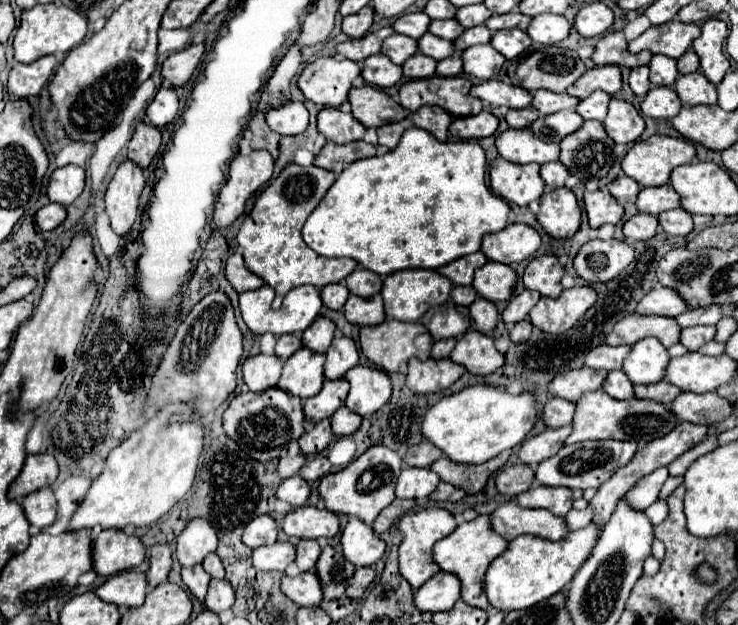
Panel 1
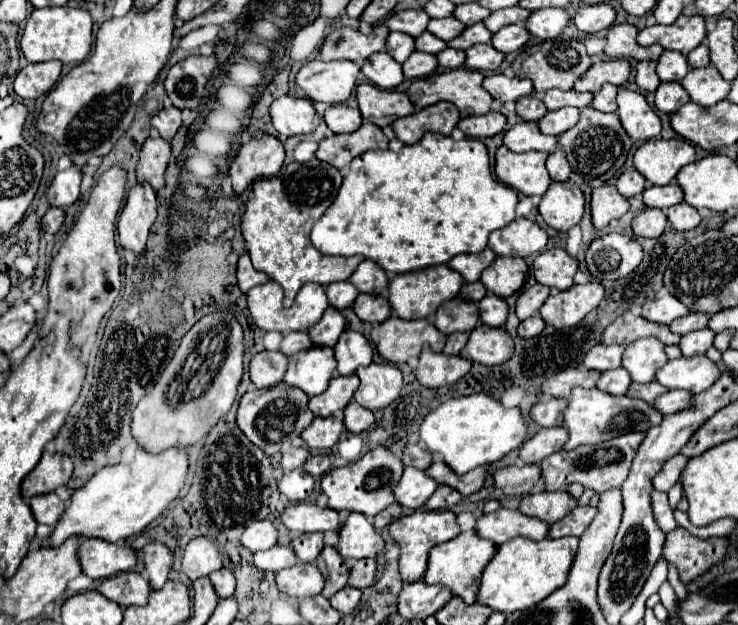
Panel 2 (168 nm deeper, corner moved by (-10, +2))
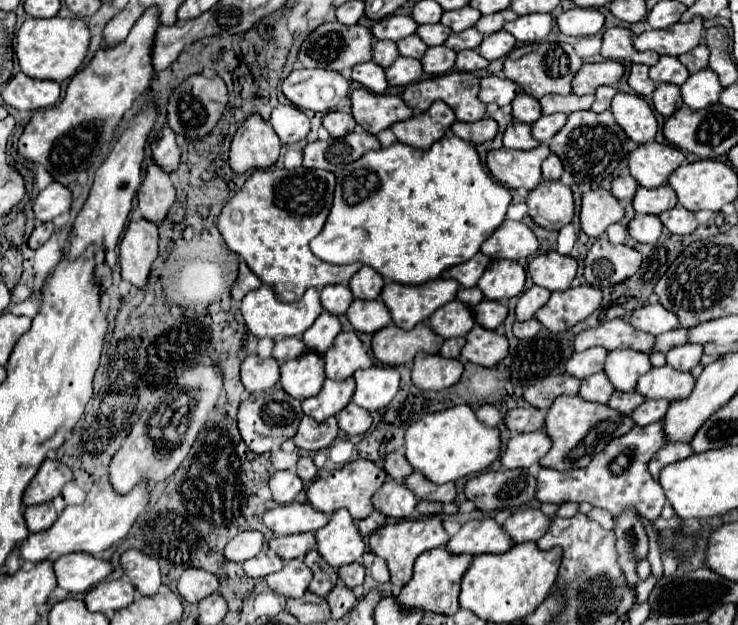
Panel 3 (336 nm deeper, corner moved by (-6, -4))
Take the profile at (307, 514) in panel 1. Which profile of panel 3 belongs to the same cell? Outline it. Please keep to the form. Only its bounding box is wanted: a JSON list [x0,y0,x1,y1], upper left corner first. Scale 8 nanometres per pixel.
[264,503,328,535]

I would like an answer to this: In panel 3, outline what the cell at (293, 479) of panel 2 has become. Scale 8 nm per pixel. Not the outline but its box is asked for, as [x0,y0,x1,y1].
[270,471,302,503]

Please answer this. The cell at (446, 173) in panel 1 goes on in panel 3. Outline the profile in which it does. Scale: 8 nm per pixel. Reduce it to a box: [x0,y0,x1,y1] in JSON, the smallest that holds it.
[310,135,510,285]

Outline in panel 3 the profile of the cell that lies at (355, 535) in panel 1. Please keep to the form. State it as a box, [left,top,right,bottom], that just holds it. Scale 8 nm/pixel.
[316,509,366,569]

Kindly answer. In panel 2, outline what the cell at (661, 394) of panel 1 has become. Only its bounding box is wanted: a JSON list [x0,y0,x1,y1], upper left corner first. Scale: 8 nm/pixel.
[626,381,666,403]

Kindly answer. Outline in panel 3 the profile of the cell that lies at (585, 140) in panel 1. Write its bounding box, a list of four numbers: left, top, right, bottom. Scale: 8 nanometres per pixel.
[550,111,628,185]

